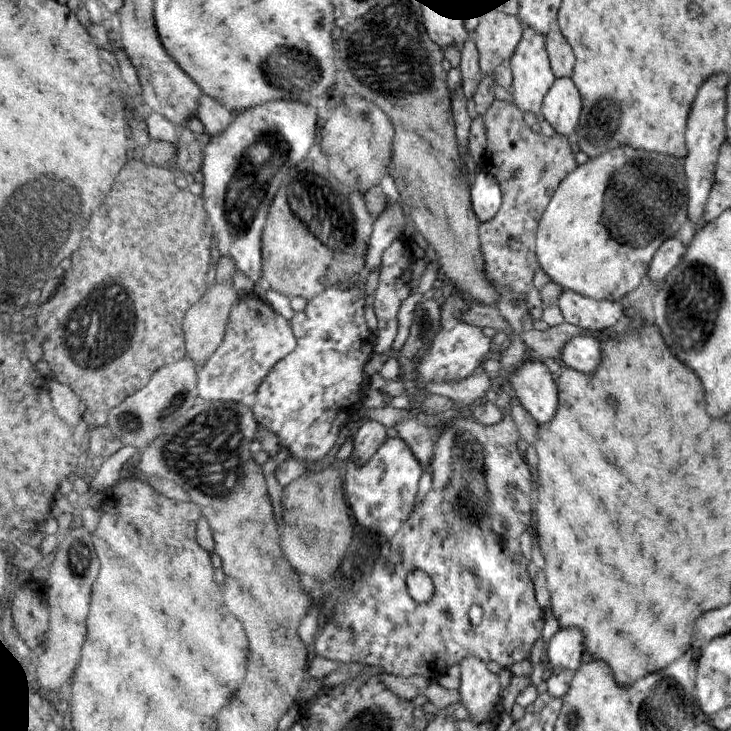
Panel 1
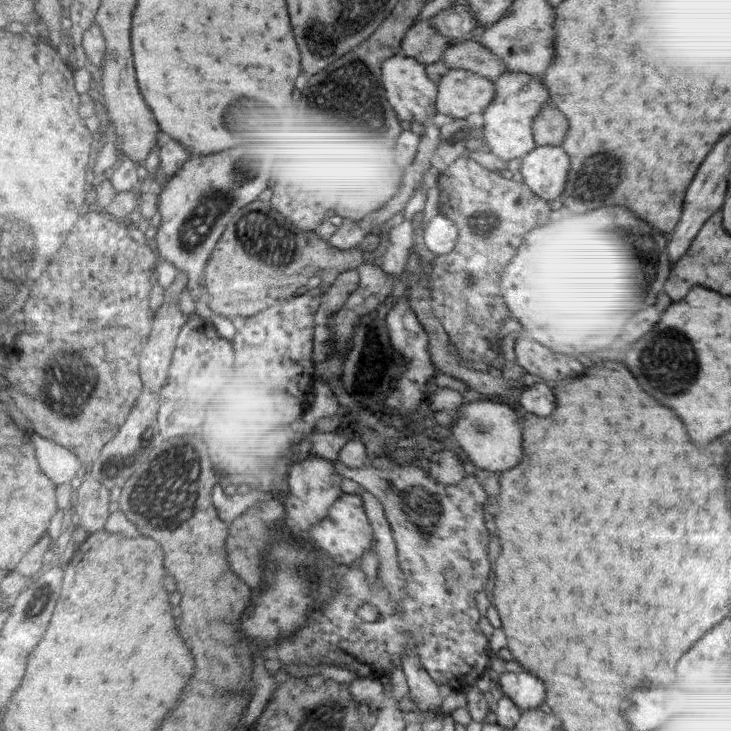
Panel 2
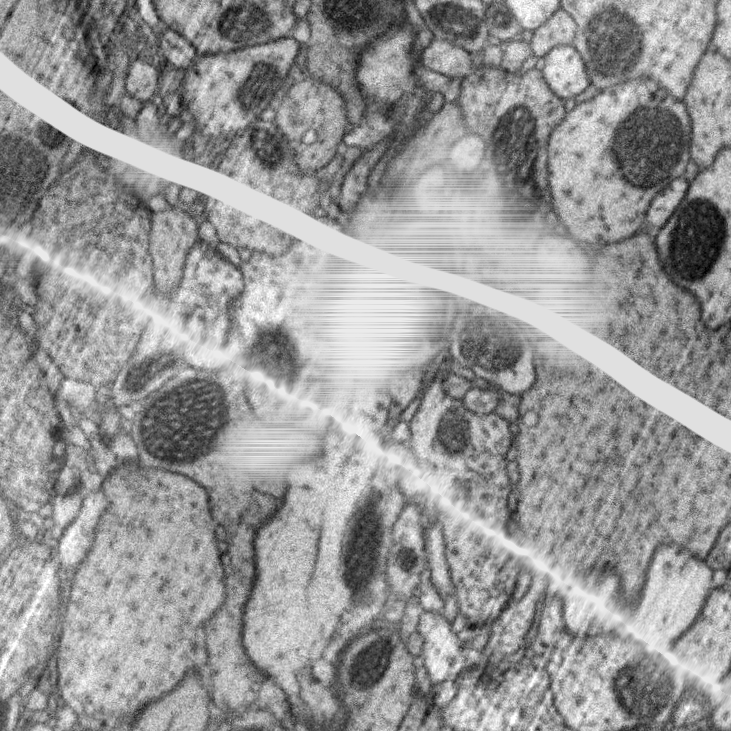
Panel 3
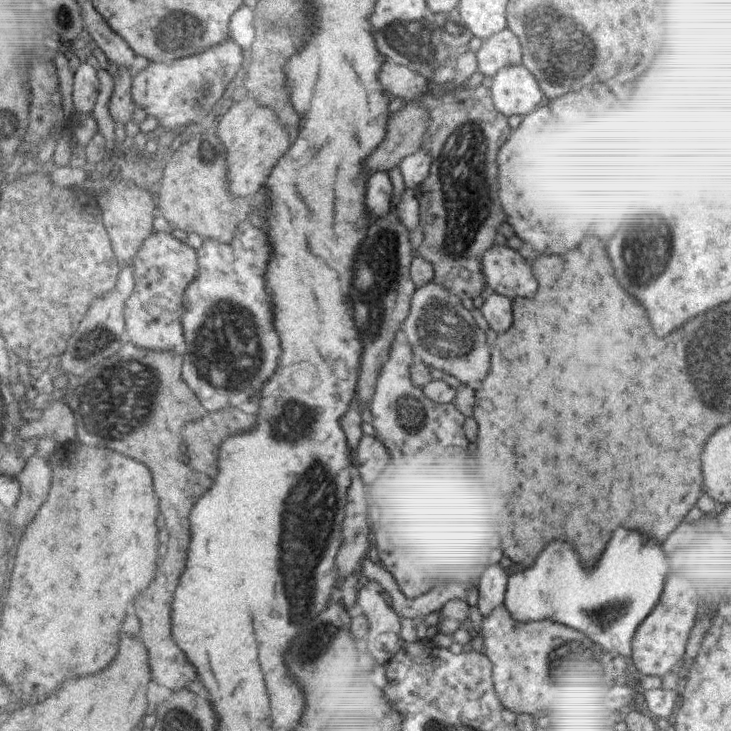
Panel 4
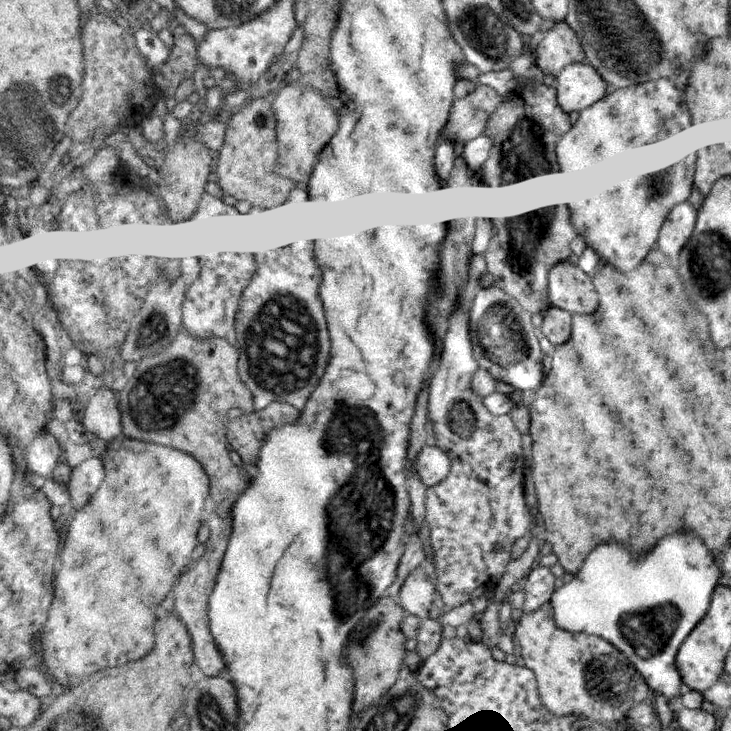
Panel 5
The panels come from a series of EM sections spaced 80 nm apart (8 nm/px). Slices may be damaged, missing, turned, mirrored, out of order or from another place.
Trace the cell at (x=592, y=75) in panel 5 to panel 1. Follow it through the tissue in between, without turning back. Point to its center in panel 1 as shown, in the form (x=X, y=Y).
(x=563, y=109)

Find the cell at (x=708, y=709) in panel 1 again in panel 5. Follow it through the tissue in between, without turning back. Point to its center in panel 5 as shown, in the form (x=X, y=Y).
(x=700, y=660)

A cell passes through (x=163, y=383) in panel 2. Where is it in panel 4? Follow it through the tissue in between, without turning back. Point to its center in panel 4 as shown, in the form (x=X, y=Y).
(x=129, y=212)

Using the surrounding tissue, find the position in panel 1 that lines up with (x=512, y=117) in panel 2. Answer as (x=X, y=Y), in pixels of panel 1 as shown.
(x=536, y=58)

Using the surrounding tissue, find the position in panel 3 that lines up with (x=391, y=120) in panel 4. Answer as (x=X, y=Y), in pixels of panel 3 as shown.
(x=447, y=107)

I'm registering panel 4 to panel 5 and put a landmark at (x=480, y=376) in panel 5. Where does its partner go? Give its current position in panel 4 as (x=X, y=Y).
(x=428, y=365)

